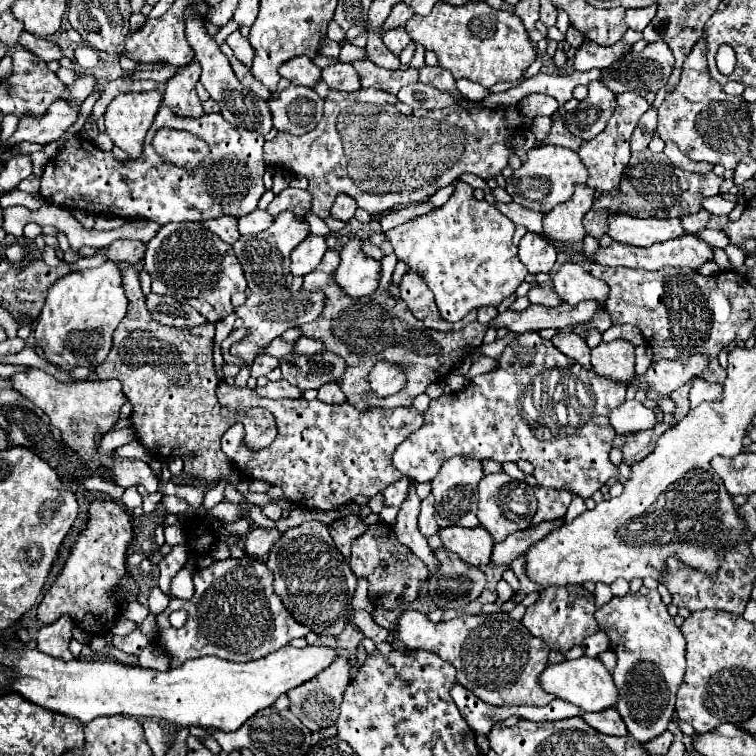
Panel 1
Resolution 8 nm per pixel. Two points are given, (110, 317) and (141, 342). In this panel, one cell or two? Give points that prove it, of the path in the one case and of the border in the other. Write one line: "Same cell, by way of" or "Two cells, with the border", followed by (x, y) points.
Two cells, with the border (94, 371), (107, 358), (112, 347), (113, 333), (117, 330), (128, 309), (128, 299), (125, 295), (121, 271)

